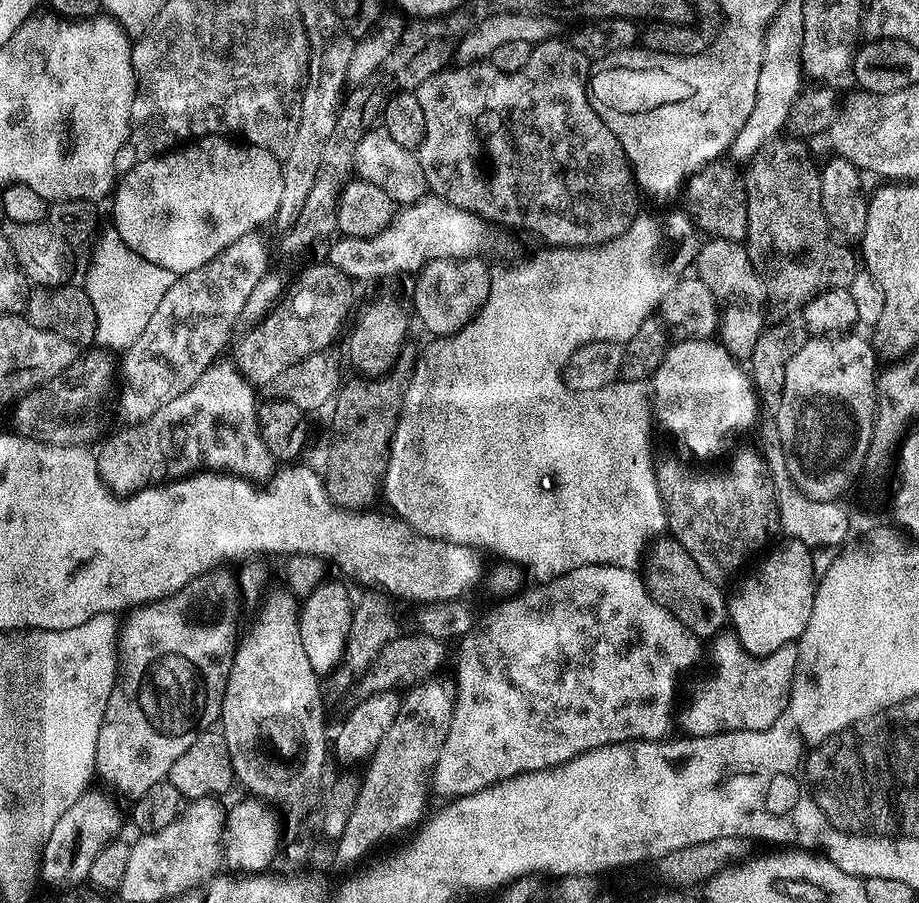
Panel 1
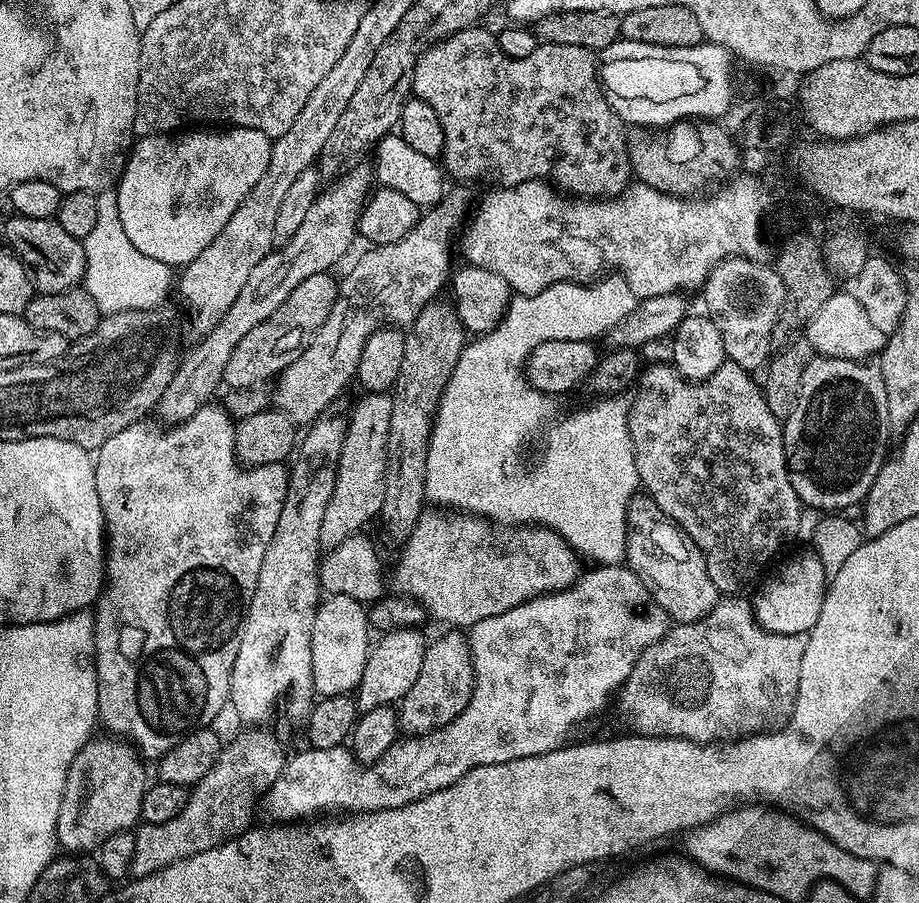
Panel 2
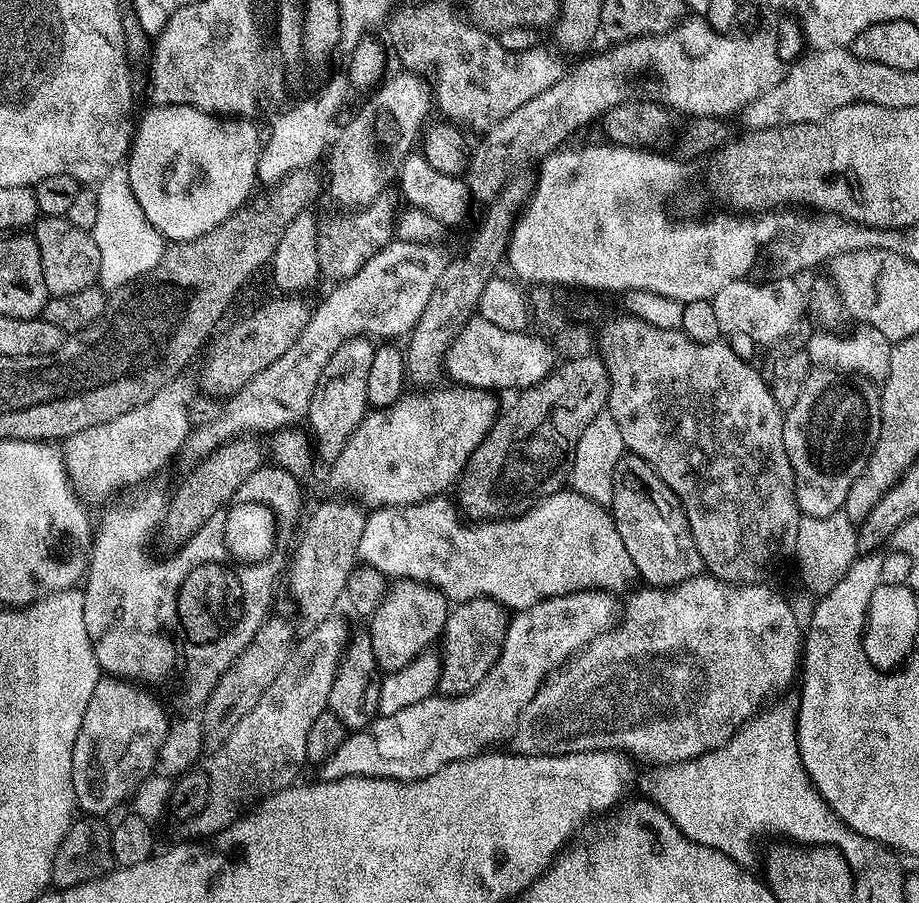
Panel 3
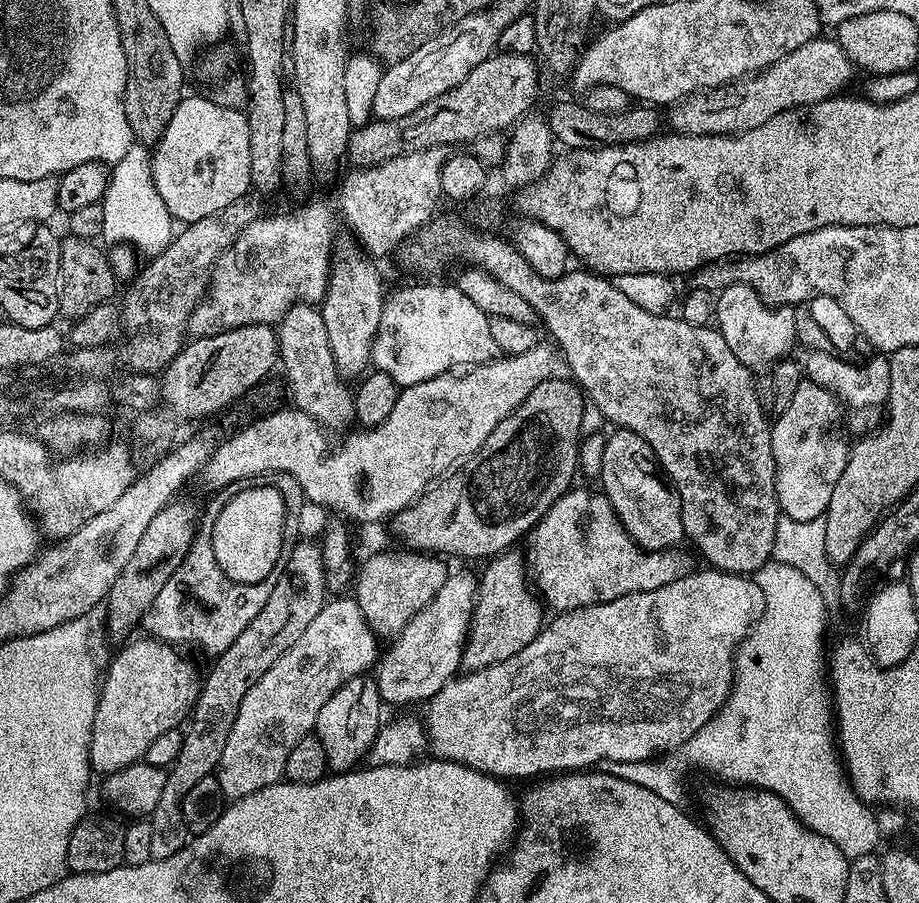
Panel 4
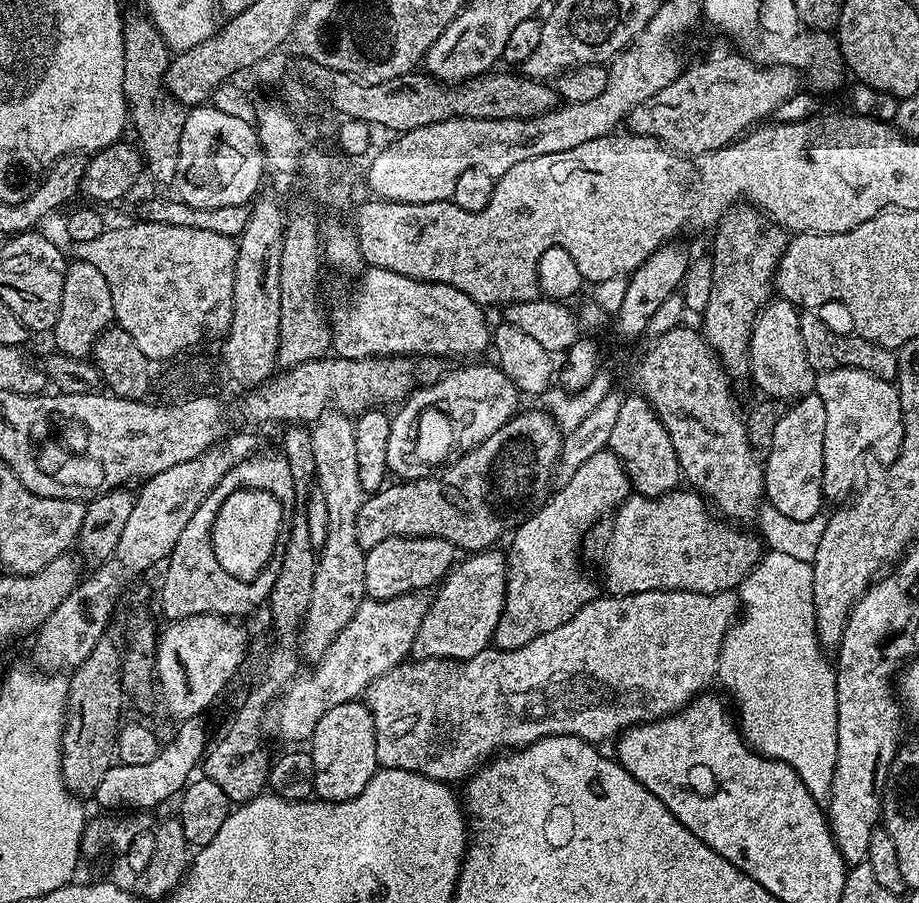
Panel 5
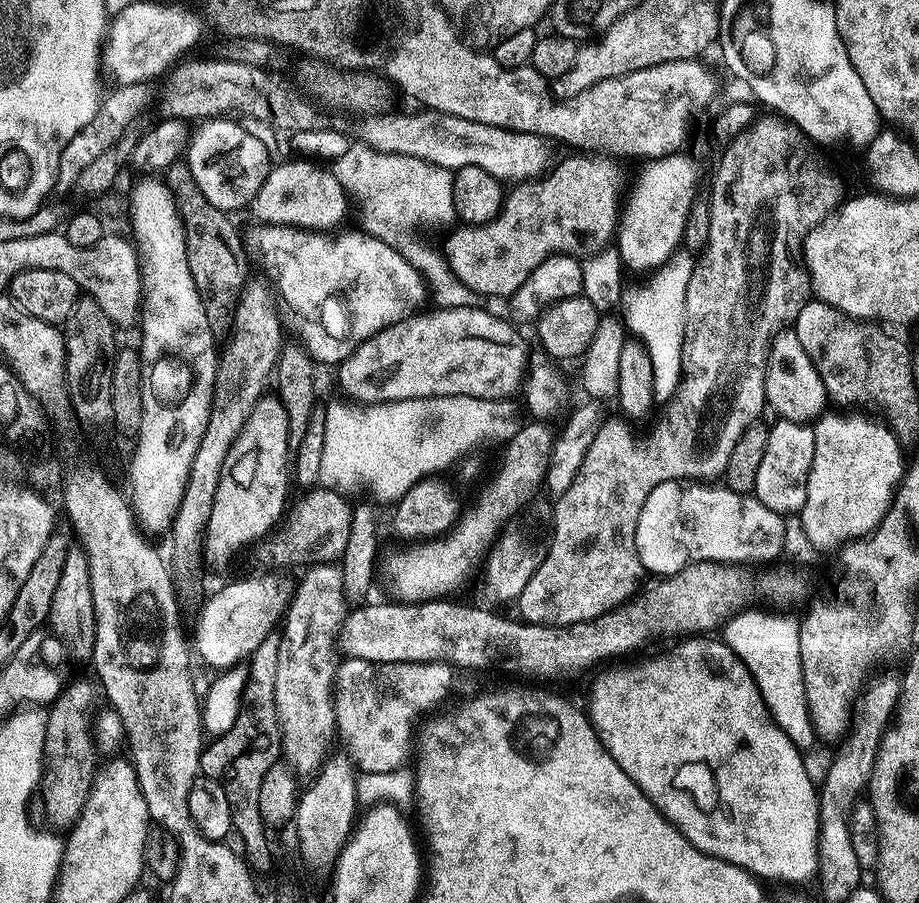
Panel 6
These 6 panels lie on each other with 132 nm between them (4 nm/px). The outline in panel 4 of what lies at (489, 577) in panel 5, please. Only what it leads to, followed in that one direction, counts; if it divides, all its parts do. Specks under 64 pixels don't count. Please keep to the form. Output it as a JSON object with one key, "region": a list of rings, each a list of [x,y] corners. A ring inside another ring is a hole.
{"region":[[[451,571],[431,602],[393,639],[393,645],[381,655],[374,676],[383,703],[427,702],[459,673],[477,591],[476,574]]]}

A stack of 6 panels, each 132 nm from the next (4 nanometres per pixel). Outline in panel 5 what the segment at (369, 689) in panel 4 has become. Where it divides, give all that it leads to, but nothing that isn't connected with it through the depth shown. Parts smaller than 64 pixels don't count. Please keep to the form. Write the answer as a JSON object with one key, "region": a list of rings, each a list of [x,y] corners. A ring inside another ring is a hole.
{"region":[[[359,699],[347,700],[323,712],[312,731],[310,751],[314,758],[315,795],[319,799],[342,802],[362,794],[366,782],[370,782],[378,770],[374,718],[367,703]]]}

